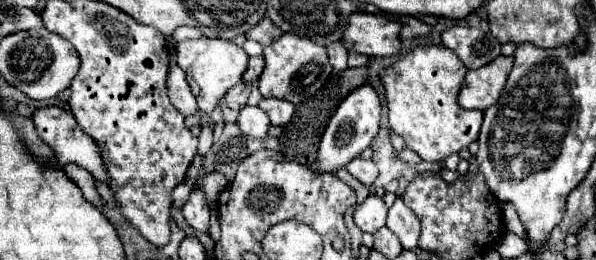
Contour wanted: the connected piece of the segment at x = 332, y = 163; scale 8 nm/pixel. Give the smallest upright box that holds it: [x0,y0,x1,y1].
[310,84,382,174]

